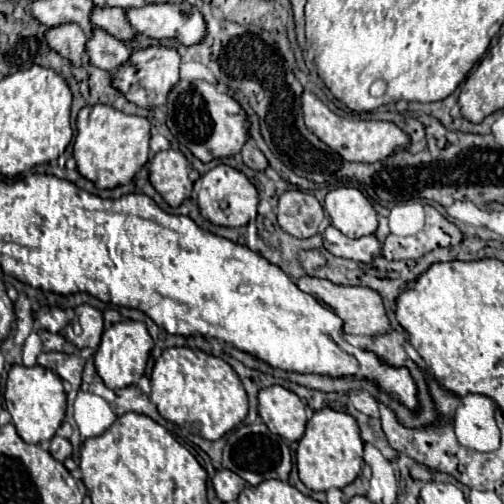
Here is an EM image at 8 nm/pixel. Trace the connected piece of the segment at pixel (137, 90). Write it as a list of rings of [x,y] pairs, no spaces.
[[[150,45],[150,47],[144,47],[144,49],[136,49],[130,55],[130,61],[126,61],[126,65],[122,65],[122,69],[116,69],[112,73],[112,85],[128,101],[136,103],[138,107],[152,109],[152,107],[166,103],[170,89],[178,81],[178,65],[180,65],[180,55],[174,47]]]

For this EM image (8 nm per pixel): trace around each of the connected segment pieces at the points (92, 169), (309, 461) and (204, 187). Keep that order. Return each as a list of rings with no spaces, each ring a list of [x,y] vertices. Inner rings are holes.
[[[86,105],[78,113],[78,135],[74,139],[74,159],[80,175],[100,189],[114,189],[128,183],[150,155],[150,121],[126,115],[110,105]]]
[[[324,407],[312,415],[306,423],[304,437],[298,441],[296,449],[296,467],[300,481],[312,491],[328,491],[332,487],[346,487],[350,485],[362,469],[362,453],[364,441],[360,437],[358,423],[352,415],[344,411],[334,411]]]
[[[216,165],[208,173],[200,175],[198,181],[194,183],[194,191],[196,191],[196,201],[198,201],[202,217],[212,221],[214,225],[242,227],[256,217],[258,191],[244,173],[240,173],[238,169],[230,165]]]

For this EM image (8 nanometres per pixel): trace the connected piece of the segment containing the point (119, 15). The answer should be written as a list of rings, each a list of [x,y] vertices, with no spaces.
[[[94,7],[94,25],[106,29],[110,35],[114,35],[120,41],[132,39],[136,33],[130,27],[130,23],[126,21],[126,11],[124,9],[102,9],[102,7]]]

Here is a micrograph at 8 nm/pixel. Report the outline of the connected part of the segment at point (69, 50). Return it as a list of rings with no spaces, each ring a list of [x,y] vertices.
[[[66,23],[66,25],[56,25],[44,31],[44,37],[56,53],[62,57],[70,59],[74,65],[82,65],[80,59],[84,55],[84,43],[86,43],[86,33],[80,29],[80,25]]]

